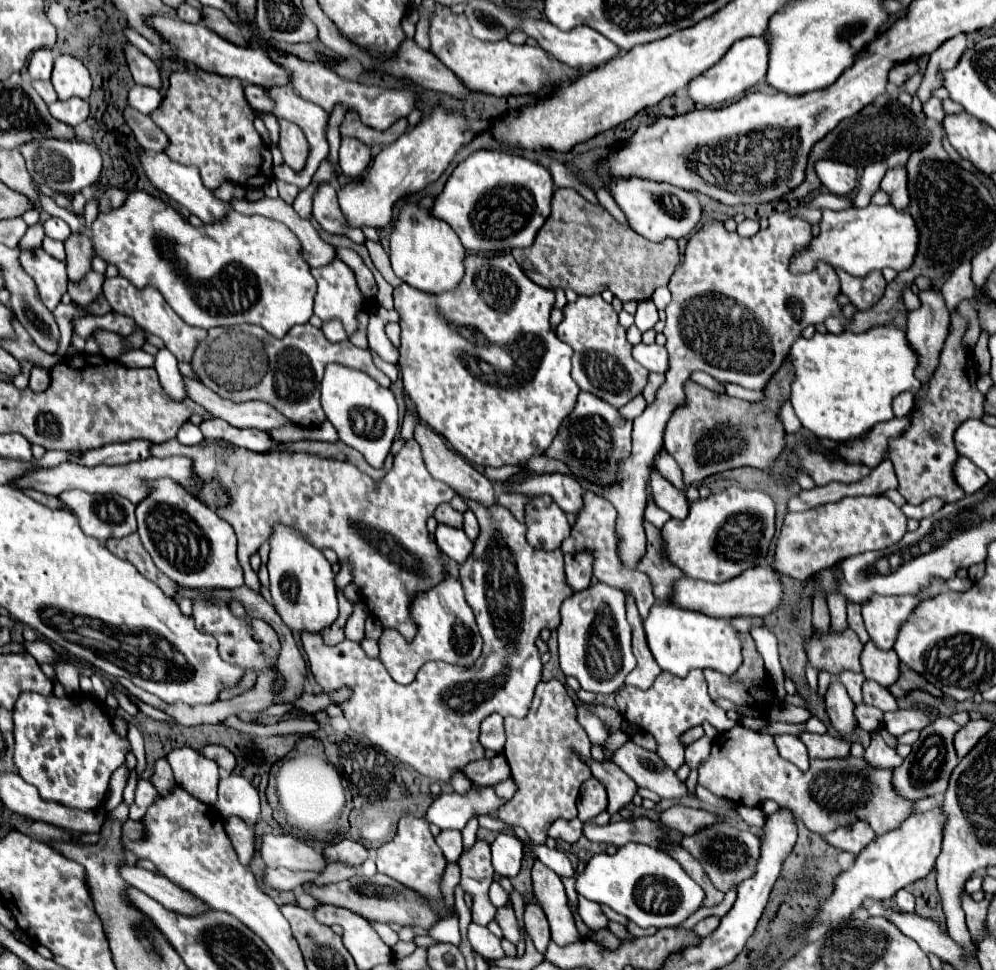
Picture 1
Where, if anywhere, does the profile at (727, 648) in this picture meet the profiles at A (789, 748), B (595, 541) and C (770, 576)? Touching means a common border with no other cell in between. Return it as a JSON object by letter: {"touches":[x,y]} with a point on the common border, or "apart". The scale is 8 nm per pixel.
{"A":"apart","B":{"touches":[648,611]},"C":{"touches":[697,611]}}

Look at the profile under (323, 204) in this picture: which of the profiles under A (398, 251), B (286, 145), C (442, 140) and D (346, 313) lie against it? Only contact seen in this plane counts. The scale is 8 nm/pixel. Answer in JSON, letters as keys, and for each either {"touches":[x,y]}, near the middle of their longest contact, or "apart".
{"A":"apart","B":"apart","C":{"touches":[342,214]},"D":"apart"}

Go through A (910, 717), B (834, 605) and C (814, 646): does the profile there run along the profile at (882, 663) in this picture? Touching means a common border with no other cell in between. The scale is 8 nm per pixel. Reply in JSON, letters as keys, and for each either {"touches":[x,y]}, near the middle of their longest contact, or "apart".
{"A":"apart","B":"apart","C":{"touches":[859,659]}}

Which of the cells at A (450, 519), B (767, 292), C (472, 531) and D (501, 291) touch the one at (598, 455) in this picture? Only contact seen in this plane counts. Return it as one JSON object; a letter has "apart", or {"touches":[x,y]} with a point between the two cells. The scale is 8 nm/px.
{"A":"apart","B":{"touches":[616,464]},"C":"apart","D":{"touches":[562,422]}}

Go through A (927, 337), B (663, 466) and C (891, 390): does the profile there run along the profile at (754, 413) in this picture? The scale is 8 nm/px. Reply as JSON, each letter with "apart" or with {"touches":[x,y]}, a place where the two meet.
{"A":"apart","B":{"touches":[677,464]},"C":{"touches":[793,379]}}

